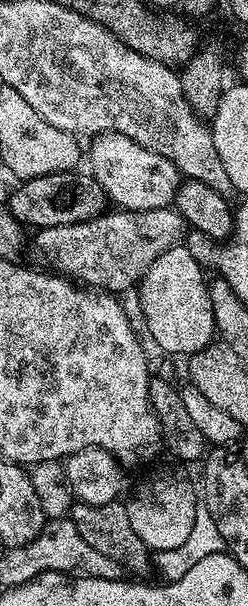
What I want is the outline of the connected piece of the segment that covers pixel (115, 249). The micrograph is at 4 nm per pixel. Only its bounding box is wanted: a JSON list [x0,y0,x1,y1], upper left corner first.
[34,207,185,294]

